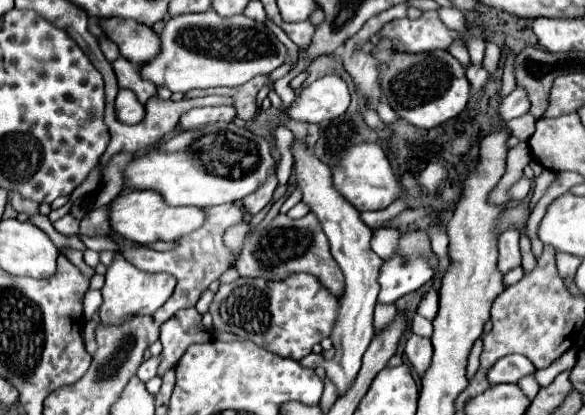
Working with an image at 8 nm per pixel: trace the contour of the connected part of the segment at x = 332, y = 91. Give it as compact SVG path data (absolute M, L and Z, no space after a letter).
M326 75L302 89L298 103L288 109L288 115L298 121L320 123L344 115L348 105L348 85L338 75Z

